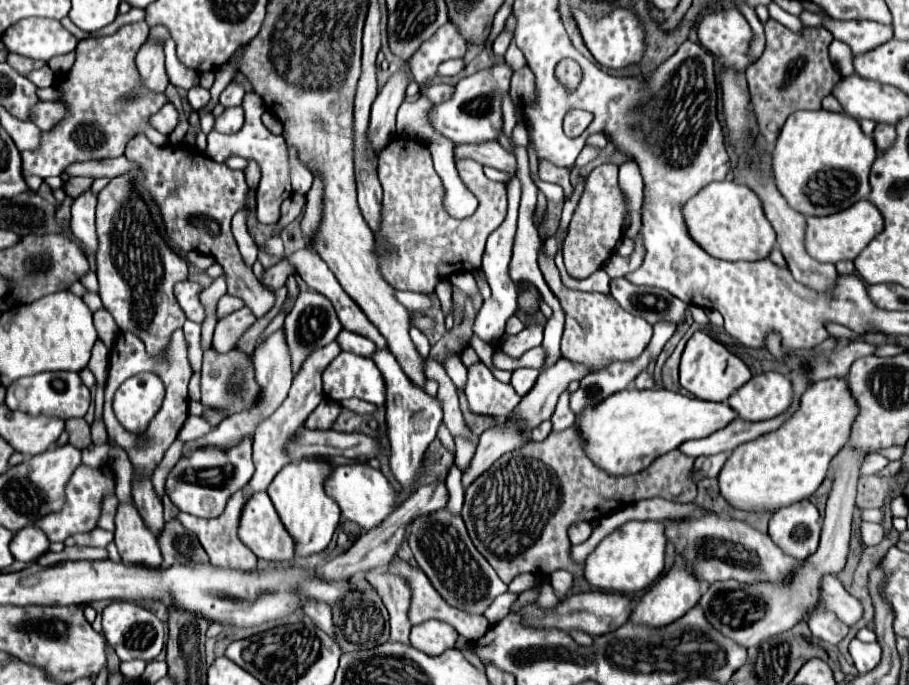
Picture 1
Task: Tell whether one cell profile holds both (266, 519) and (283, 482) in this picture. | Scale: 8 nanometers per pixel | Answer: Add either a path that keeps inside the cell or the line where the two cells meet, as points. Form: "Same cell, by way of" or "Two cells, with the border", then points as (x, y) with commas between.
Two cells, with the border (267, 491), (277, 514), (280, 516), (284, 529), (288, 531), (293, 539), (294, 559)

